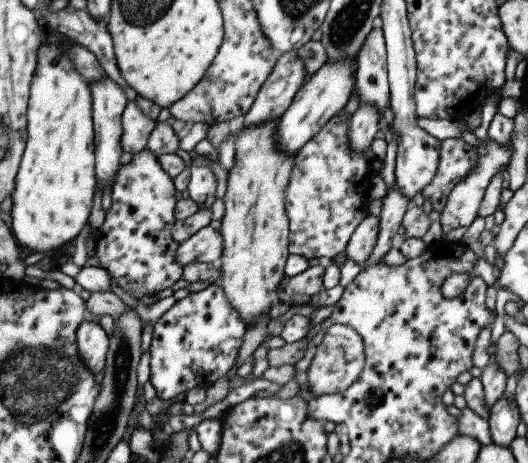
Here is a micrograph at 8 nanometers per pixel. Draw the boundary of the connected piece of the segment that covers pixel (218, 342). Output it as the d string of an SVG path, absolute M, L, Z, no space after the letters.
M211 283L200 292L189 293L175 304L156 322L150 342L150 382L156 390L156 396L171 400L178 394L186 394L192 388L207 390L215 381L225 377L236 366L238 354L248 326L241 315L227 300L224 290L217 283Z

